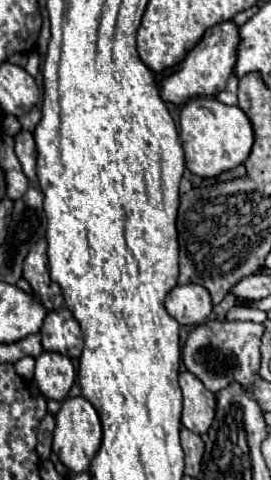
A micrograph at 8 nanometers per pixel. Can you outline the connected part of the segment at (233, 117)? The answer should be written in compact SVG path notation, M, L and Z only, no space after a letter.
M197 97L185 103L181 111L181 143L185 149L187 167L199 177L215 177L241 165L255 143L255 133L245 111L237 105L219 103L213 97Z

